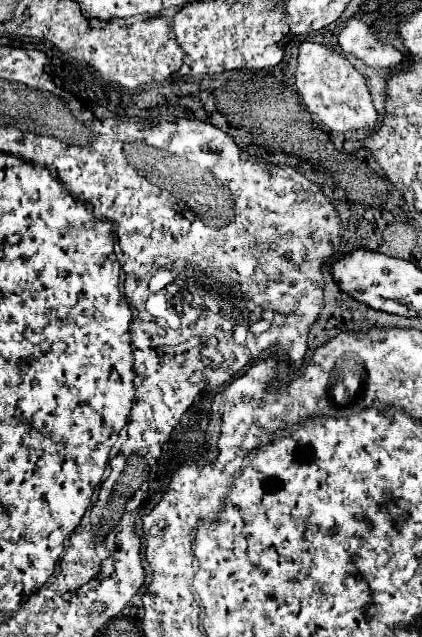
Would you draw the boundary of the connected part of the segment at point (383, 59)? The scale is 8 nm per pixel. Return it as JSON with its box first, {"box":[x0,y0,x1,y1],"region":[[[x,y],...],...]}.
{"box":[339,19,405,69],"region":[[[351,19],[349,25],[339,35],[339,45],[345,53],[353,53],[357,59],[365,61],[371,67],[381,69],[397,69],[403,67],[405,55],[393,49],[391,45],[383,45],[373,37],[373,33],[357,19]]]}

